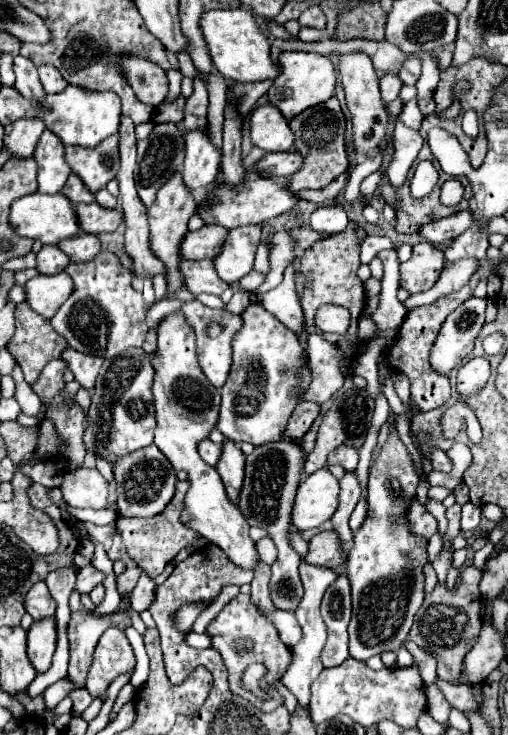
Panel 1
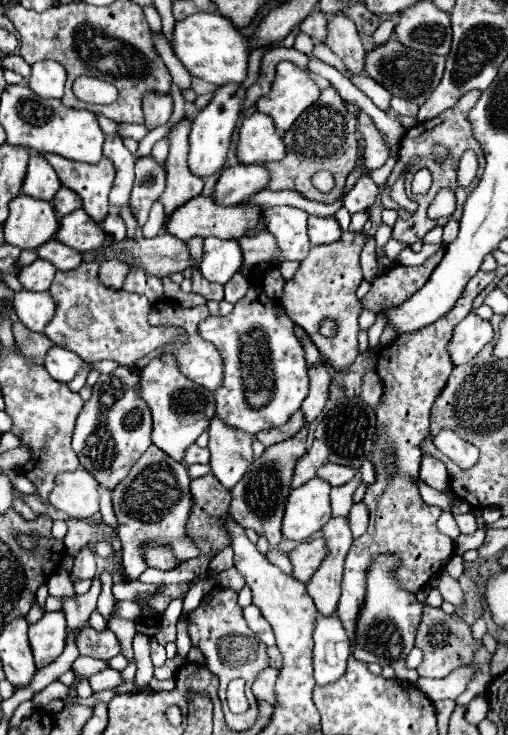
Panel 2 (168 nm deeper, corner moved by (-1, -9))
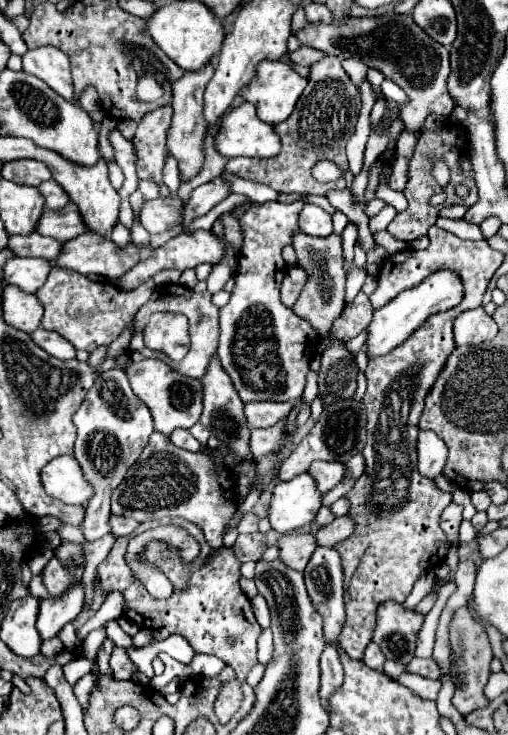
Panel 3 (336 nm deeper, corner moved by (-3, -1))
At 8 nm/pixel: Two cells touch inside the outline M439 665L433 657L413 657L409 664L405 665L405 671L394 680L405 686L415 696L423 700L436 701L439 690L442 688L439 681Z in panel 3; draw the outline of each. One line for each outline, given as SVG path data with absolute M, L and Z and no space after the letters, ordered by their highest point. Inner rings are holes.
M413 657L411 662L405 665L404 672L419 675L430 680L438 680L440 675L439 665L435 663L433 657L430 658Z
M403 672L395 678L398 684L405 686L415 696L420 696L423 700L436 701L439 690L442 688L441 681L430 680L425 677Z

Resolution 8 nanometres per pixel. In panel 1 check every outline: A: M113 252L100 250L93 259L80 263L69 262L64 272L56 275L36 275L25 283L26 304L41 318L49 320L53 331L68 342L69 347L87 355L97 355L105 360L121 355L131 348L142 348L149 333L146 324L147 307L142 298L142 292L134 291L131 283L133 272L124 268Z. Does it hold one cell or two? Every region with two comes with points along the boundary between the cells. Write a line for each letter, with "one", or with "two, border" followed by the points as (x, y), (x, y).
A: two, border (63, 273), (72, 281), (72, 290), (50, 320)

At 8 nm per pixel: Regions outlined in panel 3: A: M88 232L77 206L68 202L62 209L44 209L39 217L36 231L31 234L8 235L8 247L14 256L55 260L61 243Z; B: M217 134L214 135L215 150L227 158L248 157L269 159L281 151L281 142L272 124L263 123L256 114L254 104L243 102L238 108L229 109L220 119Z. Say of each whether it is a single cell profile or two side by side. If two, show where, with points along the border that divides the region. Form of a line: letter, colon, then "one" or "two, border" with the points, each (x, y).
A: two, border (35, 231), (52, 237), (60, 243)
B: one

